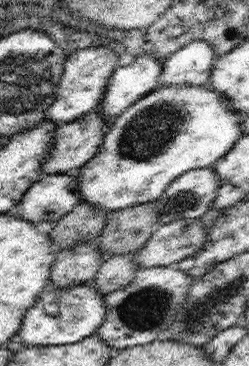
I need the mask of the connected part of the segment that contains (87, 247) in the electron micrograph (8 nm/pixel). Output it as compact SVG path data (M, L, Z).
M84 241L75 247L56 251L50 269L50 282L57 287L71 288L93 281L99 266L105 261L98 242Z

